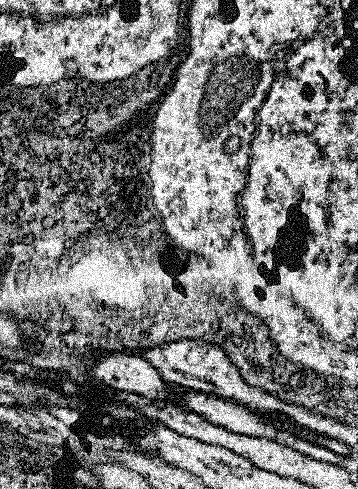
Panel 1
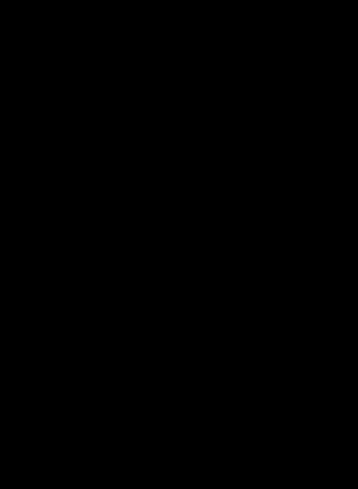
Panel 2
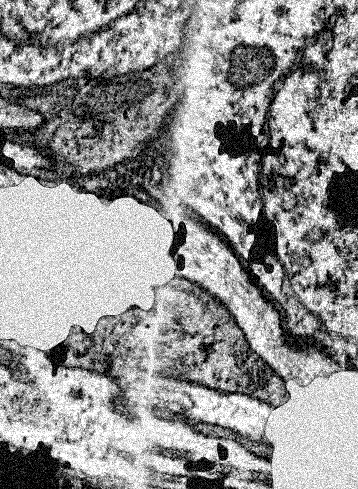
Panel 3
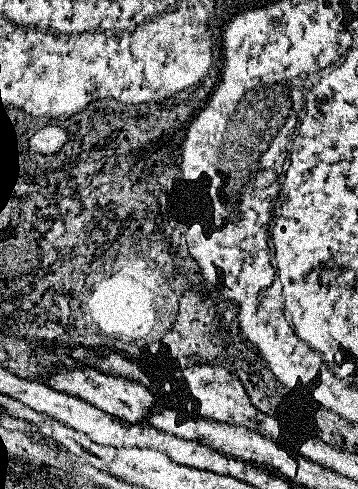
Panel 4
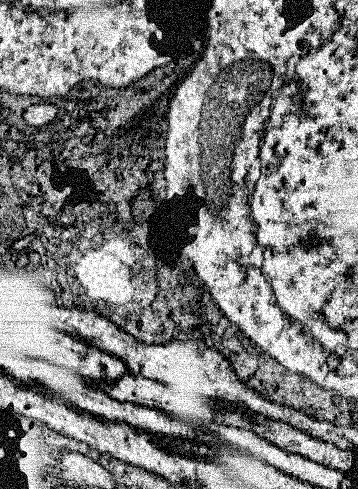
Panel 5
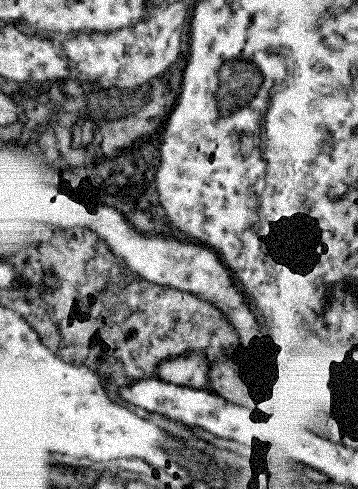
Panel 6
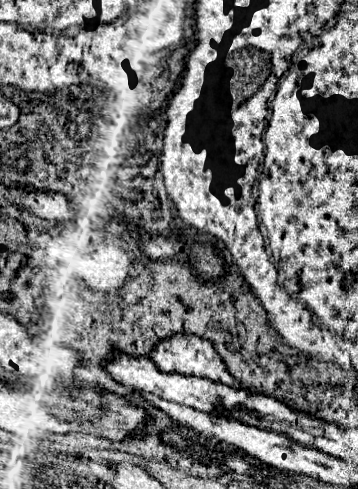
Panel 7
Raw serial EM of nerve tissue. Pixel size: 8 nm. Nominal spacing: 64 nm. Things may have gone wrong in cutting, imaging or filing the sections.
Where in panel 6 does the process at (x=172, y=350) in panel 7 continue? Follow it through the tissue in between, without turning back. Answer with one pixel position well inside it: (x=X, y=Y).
(x=192, y=369)

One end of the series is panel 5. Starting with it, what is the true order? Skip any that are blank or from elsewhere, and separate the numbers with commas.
5, 4, 1, 7, 6, 3

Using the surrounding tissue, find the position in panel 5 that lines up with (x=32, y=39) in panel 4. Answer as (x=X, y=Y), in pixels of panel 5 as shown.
(x=19, y=21)

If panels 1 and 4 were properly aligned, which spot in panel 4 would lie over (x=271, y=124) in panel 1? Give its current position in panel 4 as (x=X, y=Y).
(x=305, y=153)

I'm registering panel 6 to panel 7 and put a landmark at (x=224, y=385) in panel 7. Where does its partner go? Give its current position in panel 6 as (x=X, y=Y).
(x=223, y=398)

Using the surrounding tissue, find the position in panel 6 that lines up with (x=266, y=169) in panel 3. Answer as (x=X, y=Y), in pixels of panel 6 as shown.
(x=270, y=186)

